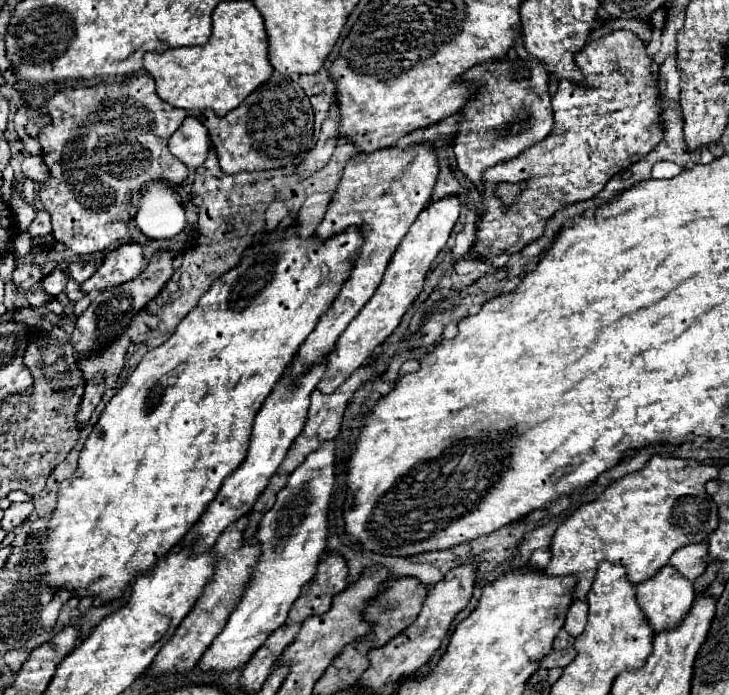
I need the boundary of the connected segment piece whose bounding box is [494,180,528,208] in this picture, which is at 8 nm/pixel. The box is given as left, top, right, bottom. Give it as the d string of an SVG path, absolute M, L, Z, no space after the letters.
M526 180L518 182L518 184L506 184L506 182L500 182L500 184L496 184L494 194L496 194L496 198L500 198L500 202L502 202L504 208L510 208L510 204L514 202L514 198L520 196L522 190L524 190L526 186L528 186Z

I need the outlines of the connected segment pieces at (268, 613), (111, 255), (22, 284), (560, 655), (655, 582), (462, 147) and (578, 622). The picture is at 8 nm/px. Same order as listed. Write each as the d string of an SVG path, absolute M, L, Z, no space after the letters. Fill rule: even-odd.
M326 440L318 450L290 474L286 486L276 494L276 504L264 514L258 530L262 556L246 586L242 602L230 614L224 630L214 638L200 658L202 670L232 672L266 642L270 632L286 622L288 610L300 596L300 590L318 570L320 554L326 550L328 504L334 490L334 450L338 440Z
M122 244L116 250L108 252L102 266L90 276L86 282L80 284L84 292L102 292L112 286L120 286L124 282L134 280L144 270L144 258L140 244Z
M18 264L12 274L14 286L22 290L30 290L40 280L42 280L42 268L38 264Z
M570 646L570 648L564 648L564 650L554 650L548 658L542 658L540 666L542 668L554 668L554 666L568 666L572 662L572 658L576 656L576 650Z
M664 566L654 578L636 586L636 600L654 632L674 630L694 602L692 582L672 566Z
M512 52L504 58L504 60L498 60L498 62L486 62L486 64L480 64L480 66L474 66L472 70L468 70L464 74L464 80L472 80L472 82L478 82L478 92L476 92L476 100L470 100L462 112L466 112L466 120L463 120L457 131L457 134L452 142L452 148L454 154L456 154L456 164L458 164L458 170L468 176L474 186L478 188L480 194L484 194L484 180L482 180L482 174L486 172L486 168L490 166L496 166L496 162L508 162L512 158L516 158L518 154L522 154L528 146L532 144L538 144L542 142L552 126L554 126L554 120L552 120L552 104L550 104L550 82L548 82L548 72L544 70L544 66L534 60L530 54L526 58L520 58L520 56L512 56ZM528 110L528 121L525 127L517 134L512 134L512 122L516 120L516 116L520 112Z
M572 602L572 606L568 608L566 620L564 620L564 630L570 636L580 636L584 632L586 626L586 614L588 614L588 604L586 602Z

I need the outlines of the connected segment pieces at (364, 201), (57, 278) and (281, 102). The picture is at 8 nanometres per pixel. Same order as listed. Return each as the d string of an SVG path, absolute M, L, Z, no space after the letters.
M410 144L406 148L390 146L380 148L370 154L352 156L342 172L342 178L336 186L336 192L328 204L324 220L316 228L318 238L330 238L348 226L358 226L364 234L364 246L360 248L360 256L354 262L350 278L344 282L340 294L332 302L326 314L318 320L316 328L310 332L306 342L300 346L290 374L302 374L308 370L318 358L326 356L334 346L340 334L346 330L350 320L362 310L362 306L370 300L378 284L382 282L384 270L396 250L396 246L406 236L412 222L418 214L428 206L432 198L432 190L438 178L438 156L436 148L426 144Z
M54 268L54 270L42 280L42 288L46 290L46 294L58 296L58 294L64 290L66 282L68 282L68 274L66 274L64 270L60 270L60 268Z
M280 72L256 88L238 108L226 116L204 110L200 120L210 132L210 140L224 174L288 168L314 146L314 112L304 90Z

